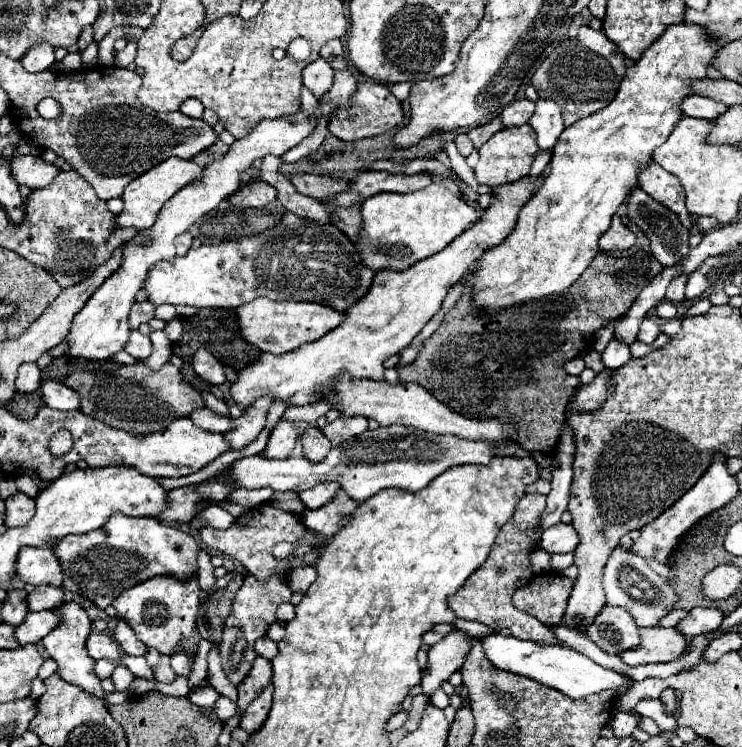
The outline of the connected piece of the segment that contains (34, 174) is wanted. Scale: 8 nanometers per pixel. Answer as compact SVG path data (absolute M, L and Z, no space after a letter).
M17 156L11 162L11 172L19 184L37 190L49 186L57 178L61 168L45 162L41 156Z

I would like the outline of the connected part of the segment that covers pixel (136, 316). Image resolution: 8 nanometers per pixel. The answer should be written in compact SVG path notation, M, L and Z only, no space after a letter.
M149 300L137 302L137 304L133 306L131 314L129 314L129 326L131 326L131 328L139 328L139 324L149 322L149 320L153 318L153 314L155 314L155 306L153 306Z

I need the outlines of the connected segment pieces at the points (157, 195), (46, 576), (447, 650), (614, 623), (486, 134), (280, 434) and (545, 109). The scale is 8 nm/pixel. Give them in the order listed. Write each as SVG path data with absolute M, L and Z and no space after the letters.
M167 158L165 162L157 164L155 168L151 168L149 172L141 174L139 178L135 178L123 192L121 200L123 200L123 210L115 216L115 222L123 228L135 228L135 230L143 230L153 226L157 212L161 210L161 206L175 194L179 192L183 186L187 186L193 178L201 176L201 166L197 166L193 160L181 160L181 158Z
M29 548L21 550L17 558L17 578L25 584L45 584L45 586L61 586L61 562L51 548Z
M461 630L449 632L439 644L429 648L427 668L423 670L421 688L425 696L431 696L453 672L457 672L469 652L469 634Z
M603 606L587 628L587 636L607 654L619 654L639 644L637 624L627 610L617 606Z
M493 118L491 122L487 122L487 124L483 124L483 126L477 126L477 128L471 128L467 134L469 134L469 138L473 140L473 144L475 144L475 148L479 150L495 132L499 132L503 128L503 122L499 120L499 118Z
M281 418L277 426L269 434L269 442L265 448L265 456L269 458L289 458L291 450L295 448L295 442L299 438L299 428L297 422Z
M543 98L537 100L537 110L531 116L529 124L537 132L537 144L541 150L553 148L559 134L565 130L563 118L561 118L561 108L557 106L557 102L549 102Z

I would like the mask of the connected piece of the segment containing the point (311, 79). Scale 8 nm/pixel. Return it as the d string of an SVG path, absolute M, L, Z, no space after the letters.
M317 58L315 62L307 64L307 68L303 70L303 84L315 94L315 98L323 96L331 88L331 82L333 82L333 68L323 58Z

